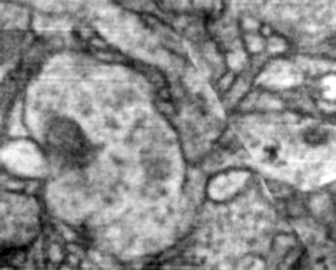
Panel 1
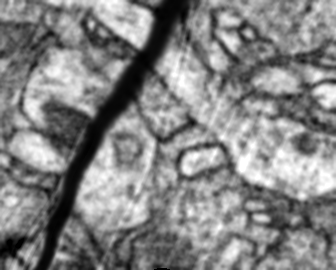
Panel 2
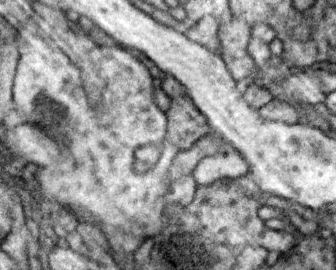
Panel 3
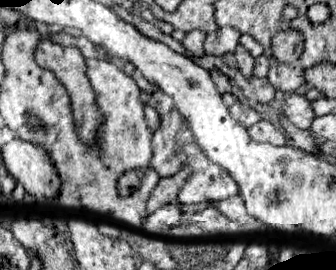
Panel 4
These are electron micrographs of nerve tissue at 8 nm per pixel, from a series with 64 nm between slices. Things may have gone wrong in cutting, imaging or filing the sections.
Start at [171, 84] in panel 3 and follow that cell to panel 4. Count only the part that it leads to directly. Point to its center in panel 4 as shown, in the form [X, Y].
[160, 101]

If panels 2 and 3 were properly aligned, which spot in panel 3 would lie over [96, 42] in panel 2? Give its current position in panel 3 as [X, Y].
[78, 34]

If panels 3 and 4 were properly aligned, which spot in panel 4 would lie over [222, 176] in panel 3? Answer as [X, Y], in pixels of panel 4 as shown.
[208, 199]

